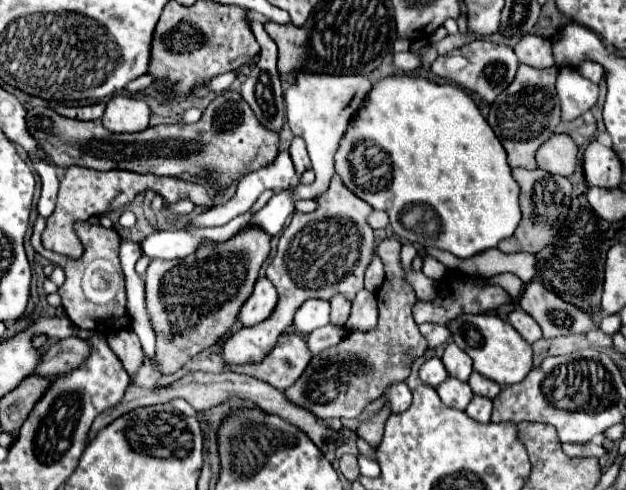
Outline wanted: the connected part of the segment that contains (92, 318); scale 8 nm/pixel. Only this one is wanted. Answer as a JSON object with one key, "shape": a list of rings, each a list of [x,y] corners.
{"shape":[[[38,218],[34,224],[34,230],[32,230],[30,244],[38,254],[42,254],[46,260],[60,266],[66,272],[66,282],[58,288],[58,294],[62,296],[62,306],[64,306],[68,318],[74,322],[74,326],[92,330],[102,336],[108,336],[110,330],[122,330],[122,328],[130,326],[130,316],[126,310],[124,274],[122,274],[120,260],[118,260],[120,236],[112,228],[104,228],[104,226],[88,224],[88,222],[78,222],[76,230],[78,230],[78,236],[84,244],[84,254],[82,254],[82,258],[74,260],[74,258],[66,258],[58,252],[46,250],[42,246],[40,236],[42,236],[44,226],[46,226],[46,220]]]}

